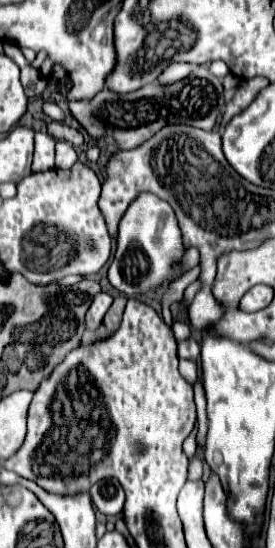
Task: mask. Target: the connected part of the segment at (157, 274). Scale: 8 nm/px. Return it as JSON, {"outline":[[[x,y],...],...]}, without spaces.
{"outline":[[[141,193],[121,219],[117,249],[109,265],[109,281],[115,289],[127,293],[129,297],[161,293],[161,285],[167,285],[179,277],[173,273],[173,265],[183,257],[183,253],[181,229],[169,203],[151,193]]]}

